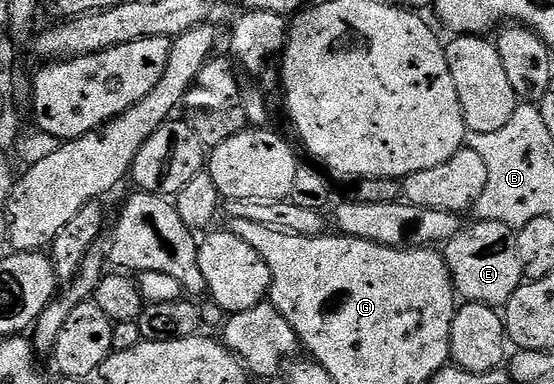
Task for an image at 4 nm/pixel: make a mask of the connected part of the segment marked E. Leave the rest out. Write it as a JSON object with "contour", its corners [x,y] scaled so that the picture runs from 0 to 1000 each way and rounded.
{"contour":[[[859,578],[854,586],[847,604],[845,596],[832,599],[809,628],[800,648],[801,677],[816,716],[816,742],[839,784],[901,805],[949,729],[942,672],[935,672],[931,604],[906,578]]]}

